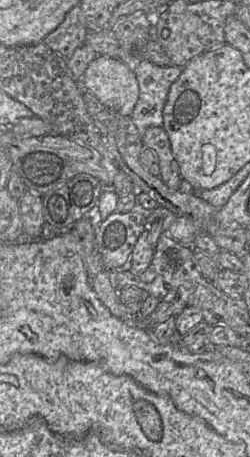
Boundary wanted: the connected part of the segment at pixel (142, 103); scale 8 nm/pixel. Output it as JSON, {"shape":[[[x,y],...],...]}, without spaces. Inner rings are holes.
{"shape":[[[142,60],[134,71],[139,85],[139,98],[131,118],[142,139],[149,127],[163,127],[163,109],[171,85],[182,73],[182,68],[158,66]]]}

